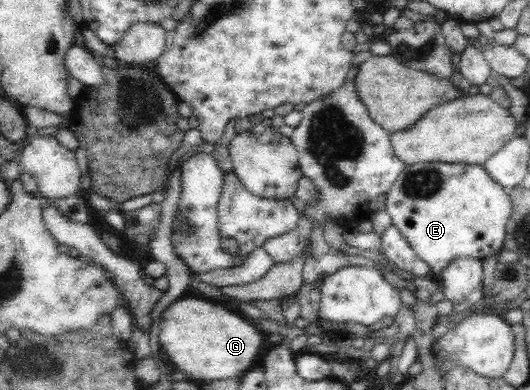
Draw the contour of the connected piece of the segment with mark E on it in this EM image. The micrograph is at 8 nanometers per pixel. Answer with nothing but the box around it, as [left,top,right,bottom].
[386,162,512,279]

